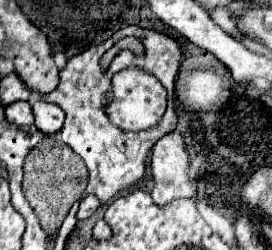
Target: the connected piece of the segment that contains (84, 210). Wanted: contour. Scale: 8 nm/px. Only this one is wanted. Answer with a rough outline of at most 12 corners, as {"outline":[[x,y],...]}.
{"outline":[[86,195],[80,201],[76,219],[88,217],[100,207],[96,195]]}

